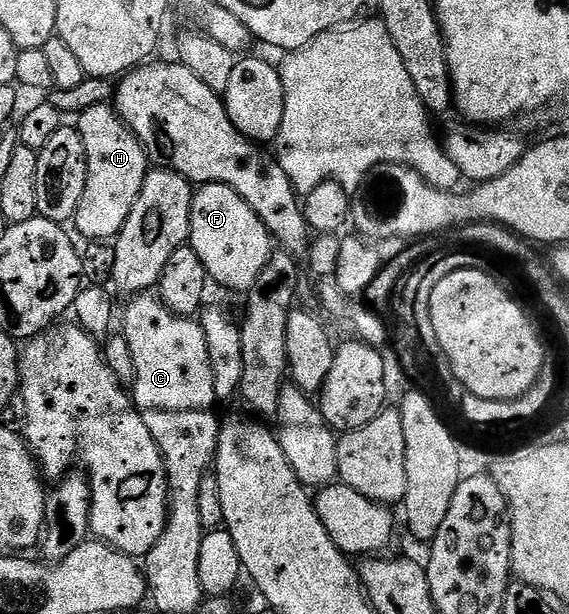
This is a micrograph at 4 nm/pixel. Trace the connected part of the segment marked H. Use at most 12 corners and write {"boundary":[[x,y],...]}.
{"boundary":[[111,104],[78,114],[88,156],[75,232],[120,236],[150,171]]}

